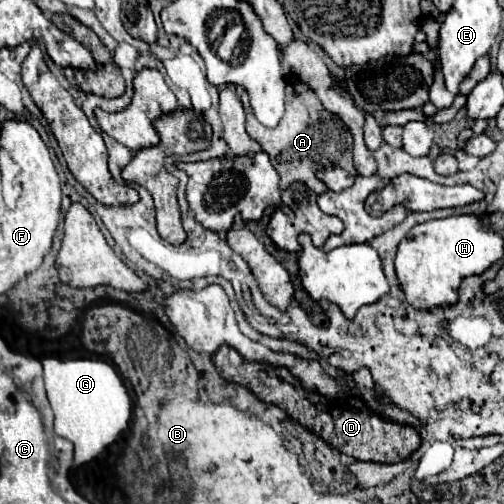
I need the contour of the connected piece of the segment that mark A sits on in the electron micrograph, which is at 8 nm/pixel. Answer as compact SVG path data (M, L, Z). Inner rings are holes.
M291 81L287 85L287 109L283 119L277 127L265 127L261 125L255 115L251 113L251 107L247 103L247 93L241 95L243 109L247 113L247 133L263 147L263 151L269 155L275 171L281 177L281 189L287 189L291 183L301 181L307 187L311 187L317 195L325 191L323 181L315 177L317 169L329 169L329 167L341 167L347 173L355 175L353 167L353 137L349 129L331 113L327 113L321 105L321 101L315 97L309 85L303 85L301 81Z

